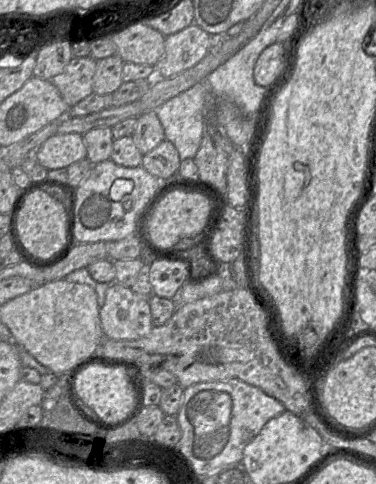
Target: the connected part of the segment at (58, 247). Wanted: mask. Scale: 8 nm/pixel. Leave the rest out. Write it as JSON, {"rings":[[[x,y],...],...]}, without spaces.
{"rings":[[[43,190],[31,192],[17,216],[17,230],[23,246],[38,259],[58,254],[66,245],[66,214],[62,203]]]}

